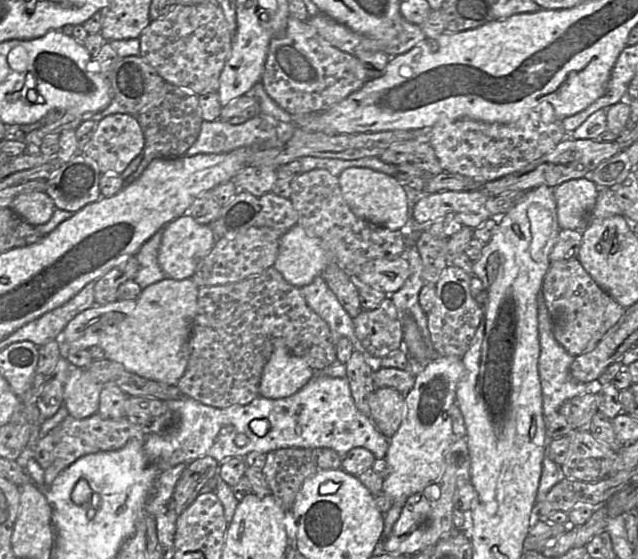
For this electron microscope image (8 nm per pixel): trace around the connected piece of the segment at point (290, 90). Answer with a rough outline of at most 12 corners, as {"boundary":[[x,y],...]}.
{"boundary":[[289,16],[260,82],[290,115],[360,90],[368,69]]}

